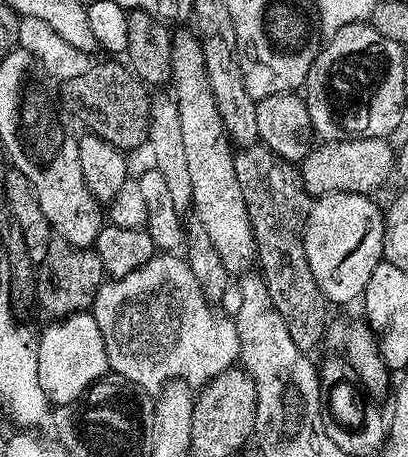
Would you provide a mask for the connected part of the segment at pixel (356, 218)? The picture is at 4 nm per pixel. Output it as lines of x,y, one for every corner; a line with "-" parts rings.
320,194
311,203
311,211
305,224
303,243
305,244
305,260
309,260
309,268
313,272
313,280
317,280
317,288
326,296
328,303
351,302
362,299
365,288
369,284
369,276
373,276
373,268
384,261
383,236
375,232
367,238
367,222
382,223
384,211
374,202
374,197
366,194

